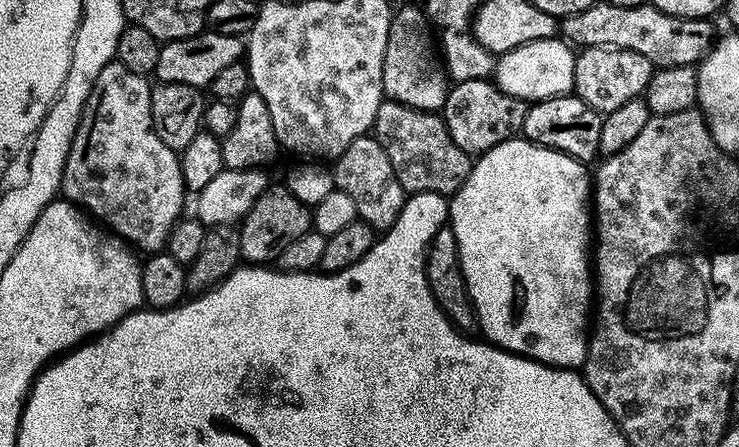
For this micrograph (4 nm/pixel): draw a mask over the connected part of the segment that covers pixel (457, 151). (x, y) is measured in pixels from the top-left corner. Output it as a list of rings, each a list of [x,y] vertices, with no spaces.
[[[386,98],[378,106],[372,132],[382,150],[386,150],[386,158],[390,158],[390,166],[394,166],[394,178],[398,178],[405,193],[433,192],[448,198],[464,185],[472,172],[473,157],[454,143],[450,130],[446,130],[443,115],[436,112],[412,109]]]

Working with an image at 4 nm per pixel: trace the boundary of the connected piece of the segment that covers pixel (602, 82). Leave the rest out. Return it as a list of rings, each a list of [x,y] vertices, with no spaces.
[[[585,48],[577,55],[574,66],[574,95],[601,114],[618,110],[626,102],[643,97],[652,78],[650,58],[621,48]]]

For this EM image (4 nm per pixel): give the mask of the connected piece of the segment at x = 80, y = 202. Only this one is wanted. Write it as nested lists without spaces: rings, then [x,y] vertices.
[[[118,62],[102,66],[102,74],[98,74],[94,90],[90,90],[90,98],[86,98],[84,103],[80,125],[74,134],[60,183],[63,199],[91,214],[105,229],[111,230],[133,249],[141,248],[144,254],[165,251],[168,235],[181,219],[183,212],[180,211],[184,208],[186,197],[179,155],[166,146],[154,130],[150,114],[152,90],[149,77],[134,74],[134,70],[126,70],[126,66]]]

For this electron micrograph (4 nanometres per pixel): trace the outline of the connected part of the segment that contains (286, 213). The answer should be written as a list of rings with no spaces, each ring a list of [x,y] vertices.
[[[270,186],[250,206],[244,219],[239,221],[240,259],[252,266],[264,266],[279,261],[282,250],[302,234],[312,228],[312,213],[309,205],[304,204],[287,186]]]

